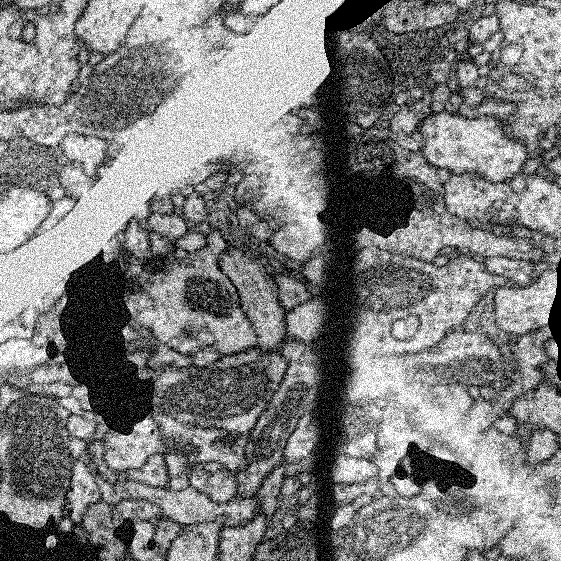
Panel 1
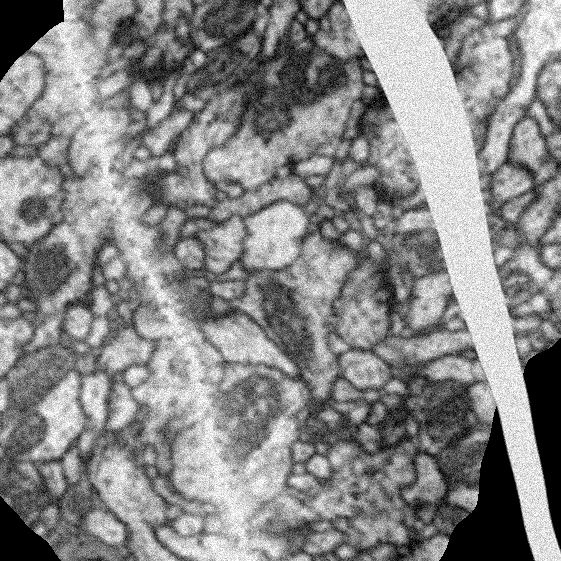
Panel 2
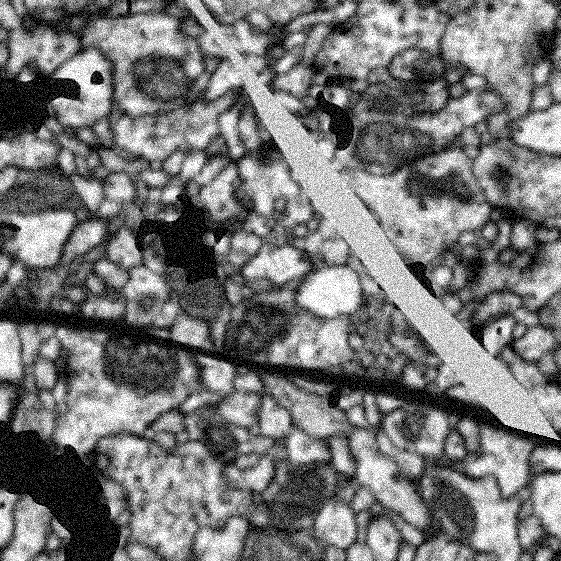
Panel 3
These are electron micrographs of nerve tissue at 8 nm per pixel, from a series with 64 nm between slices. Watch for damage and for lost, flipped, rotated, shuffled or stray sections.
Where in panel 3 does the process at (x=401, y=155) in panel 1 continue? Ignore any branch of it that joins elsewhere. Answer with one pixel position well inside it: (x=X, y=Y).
(x=424, y=206)

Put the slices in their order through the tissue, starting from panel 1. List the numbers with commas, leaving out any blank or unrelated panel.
1, 2, 3

